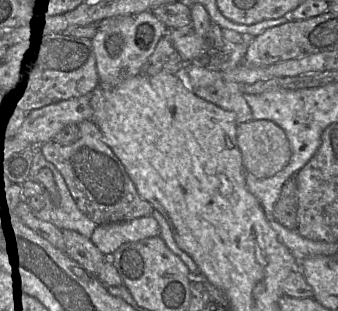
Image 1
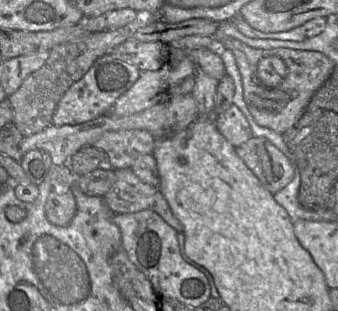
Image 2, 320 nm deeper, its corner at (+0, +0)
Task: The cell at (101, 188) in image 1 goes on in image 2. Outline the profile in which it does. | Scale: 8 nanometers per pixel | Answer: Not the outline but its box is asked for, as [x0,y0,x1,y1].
[103,168,184,233]

